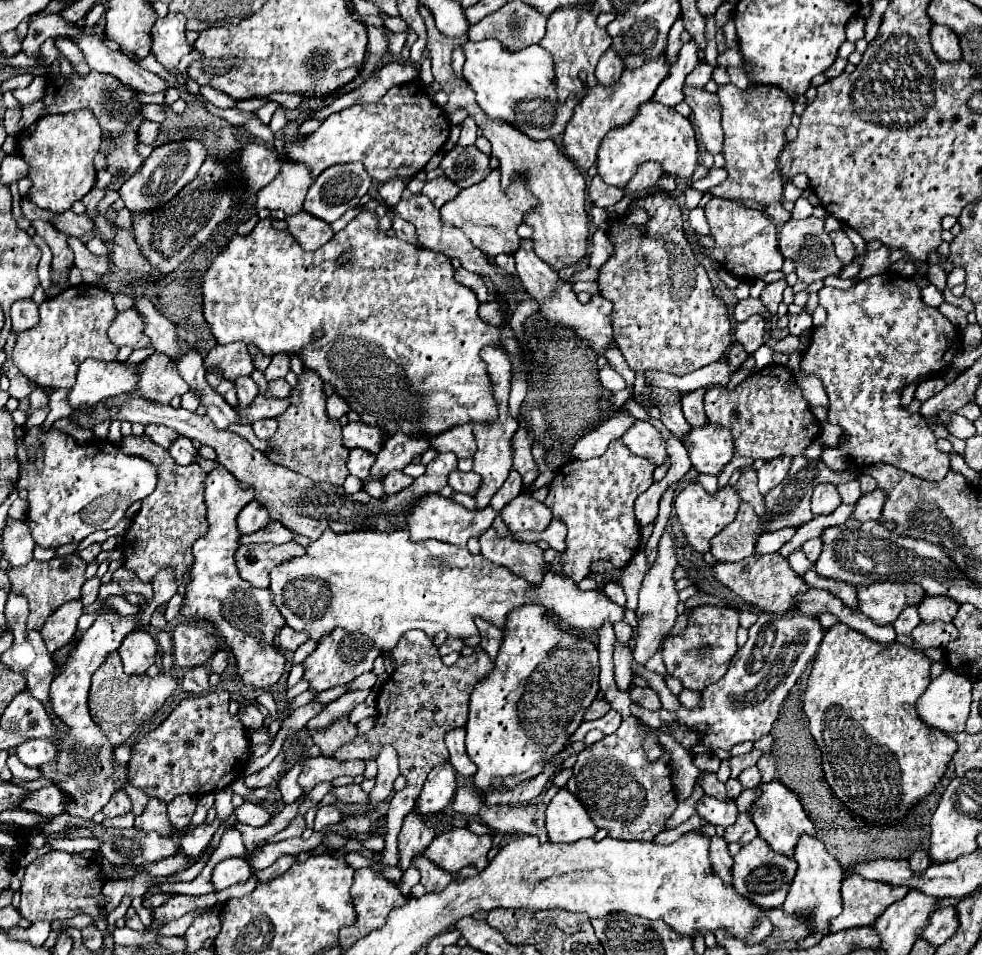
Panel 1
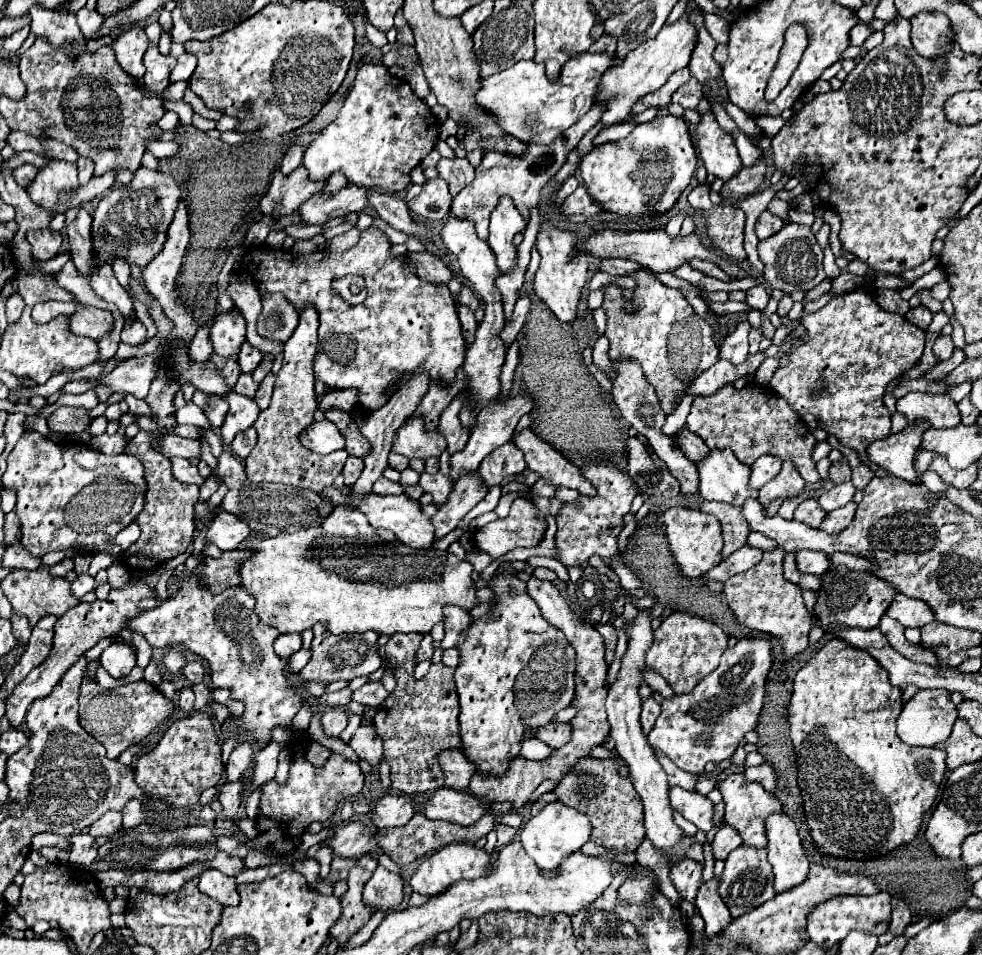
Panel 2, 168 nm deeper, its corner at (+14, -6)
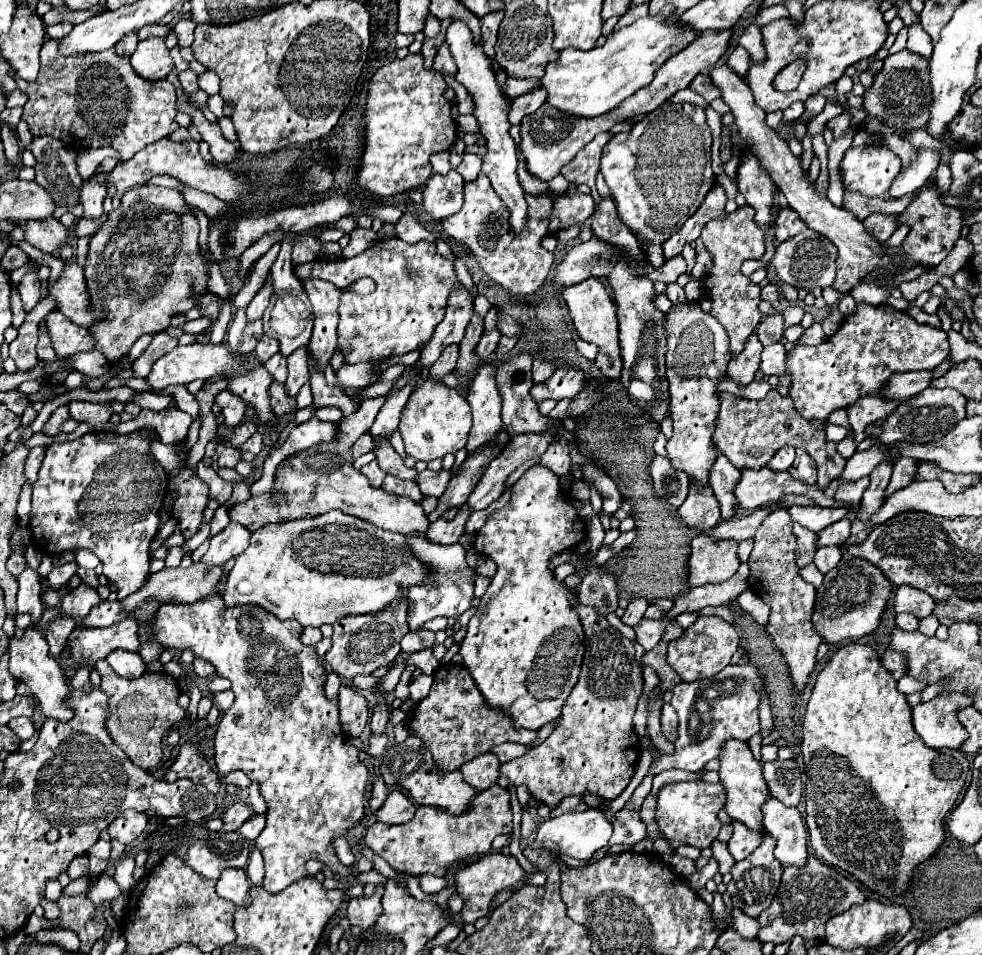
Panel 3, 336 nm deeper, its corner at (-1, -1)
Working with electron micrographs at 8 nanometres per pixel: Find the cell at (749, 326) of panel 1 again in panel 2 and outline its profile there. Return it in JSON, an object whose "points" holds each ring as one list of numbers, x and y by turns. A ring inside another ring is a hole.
{"points":[[748,321,740,323,736,331,730,333,720,345,720,357,734,365,744,363,748,357,748,331,750,331,750,323]]}

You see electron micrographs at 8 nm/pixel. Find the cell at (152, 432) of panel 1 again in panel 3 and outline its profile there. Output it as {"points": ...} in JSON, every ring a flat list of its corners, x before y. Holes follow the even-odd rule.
{"points":[[217,444,217,458,219,458,219,466,227,466,227,468,233,468,239,460,241,460,241,454,239,450,231,448,231,446,225,446,225,444]]}

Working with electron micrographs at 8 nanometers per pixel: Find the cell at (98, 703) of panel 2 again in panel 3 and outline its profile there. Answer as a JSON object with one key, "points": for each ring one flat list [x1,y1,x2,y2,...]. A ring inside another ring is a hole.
{"points":[[99,660,95,670,101,674,101,690,107,694,109,718,105,722,109,736,117,746,141,768,155,768,161,760,161,740,169,734,169,730,185,718,185,710,177,704,179,686,177,680,167,672,145,672,135,680,125,680,107,664,107,660]]}

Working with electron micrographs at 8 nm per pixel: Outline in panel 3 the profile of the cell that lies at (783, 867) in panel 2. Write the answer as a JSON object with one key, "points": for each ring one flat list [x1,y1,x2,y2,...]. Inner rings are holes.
{"points":[[771,798,767,804,763,804,763,826,767,834,777,838,775,846,775,858,787,868,797,866,803,868,807,864,809,852,807,852,807,826,797,808,787,808,779,800]]}

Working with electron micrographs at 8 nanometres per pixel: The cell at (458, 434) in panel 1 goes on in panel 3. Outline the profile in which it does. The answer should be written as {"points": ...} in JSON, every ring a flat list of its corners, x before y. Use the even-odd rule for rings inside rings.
{"points":[[487,364,479,368,477,376,473,378,473,384,467,392,467,402,471,406,473,414,473,428,469,432,469,440,465,450,475,452,487,438,495,438,495,430,503,426,499,418,499,392,495,386,495,366]]}

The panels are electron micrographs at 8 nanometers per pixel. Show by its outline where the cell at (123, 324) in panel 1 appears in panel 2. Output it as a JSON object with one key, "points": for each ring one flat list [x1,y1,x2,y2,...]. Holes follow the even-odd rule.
{"points":[[78,307,68,317,68,329,74,335,84,335,94,341,102,339,108,331,112,331,112,323,114,323,112,315,96,307]]}

